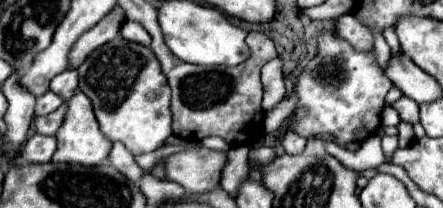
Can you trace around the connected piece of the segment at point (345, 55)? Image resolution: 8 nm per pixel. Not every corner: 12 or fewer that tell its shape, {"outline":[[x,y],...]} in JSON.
{"outline":[[323,31],[289,129],[341,147],[377,131],[391,79]]}

